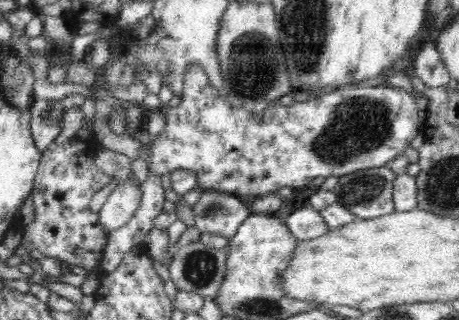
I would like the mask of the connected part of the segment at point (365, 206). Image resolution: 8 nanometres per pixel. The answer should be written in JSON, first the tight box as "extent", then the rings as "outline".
{"extent":[333,164,397,219],"outline":[[[388,164],[339,177],[333,189],[337,202],[360,219],[394,212],[392,184],[397,174]]]}

